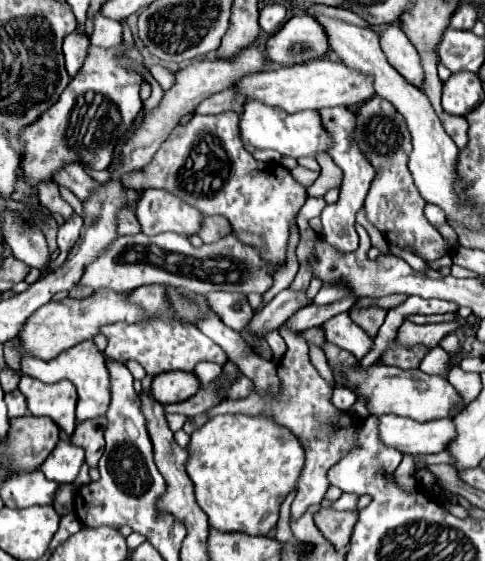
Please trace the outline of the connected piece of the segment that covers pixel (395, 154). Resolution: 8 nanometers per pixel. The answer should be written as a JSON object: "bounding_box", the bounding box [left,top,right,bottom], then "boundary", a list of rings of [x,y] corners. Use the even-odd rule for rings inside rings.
{"bounding_box":[354,96,448,262],"boundary":[[[374,96],[364,104],[360,104],[356,110],[354,138],[360,152],[364,152],[368,162],[376,168],[376,176],[372,180],[372,186],[364,202],[366,220],[380,230],[380,234],[386,238],[388,244],[408,250],[420,256],[424,262],[432,262],[444,256],[448,252],[446,240],[424,218],[426,202],[420,196],[420,192],[416,192],[414,180],[408,180],[408,156],[412,152],[412,142],[404,118],[396,112],[396,108],[392,108],[390,102],[386,100],[376,102]]]}

